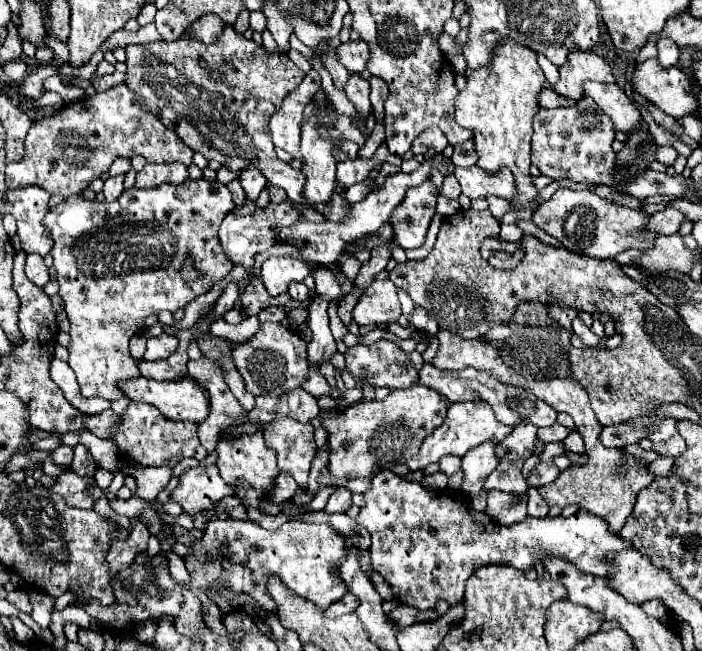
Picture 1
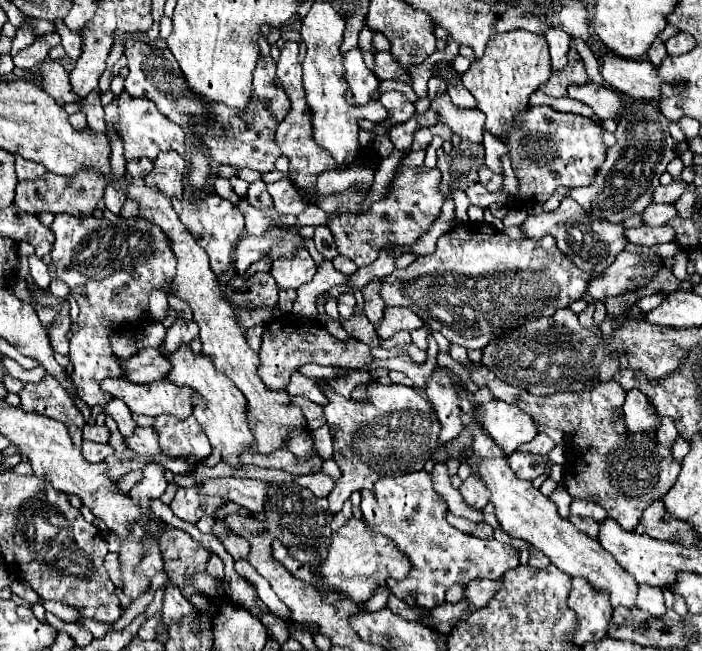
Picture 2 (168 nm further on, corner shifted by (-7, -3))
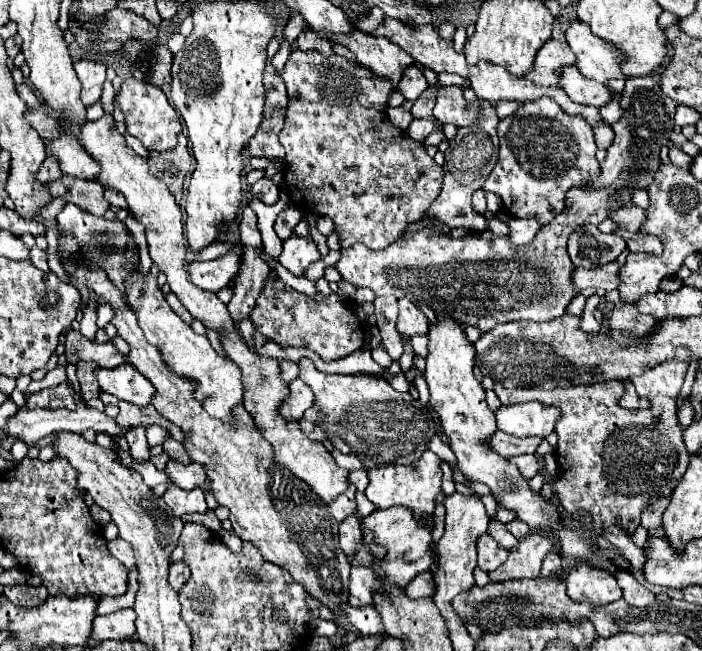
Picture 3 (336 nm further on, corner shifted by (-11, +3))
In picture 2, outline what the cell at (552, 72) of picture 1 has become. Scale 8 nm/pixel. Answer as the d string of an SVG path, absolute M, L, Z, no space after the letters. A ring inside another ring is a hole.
M557 28L547 32L547 44L549 44L549 56L551 56L551 70L561 72L567 66L567 52L569 52L569 38L565 32L559 32Z

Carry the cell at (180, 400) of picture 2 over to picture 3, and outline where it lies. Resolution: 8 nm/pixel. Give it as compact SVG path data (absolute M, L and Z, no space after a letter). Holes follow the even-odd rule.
M127 362L115 368L97 368L95 376L103 392L115 394L119 400L127 400L137 406L149 404L155 392L151 382L147 382L147 378Z

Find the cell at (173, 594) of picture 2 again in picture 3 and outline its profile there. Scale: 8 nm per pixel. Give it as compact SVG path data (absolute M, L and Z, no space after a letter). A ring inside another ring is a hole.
M177 560L171 564L169 584L173 586L173 590L181 590L181 586L187 582L187 574L189 574L189 566L183 560Z

